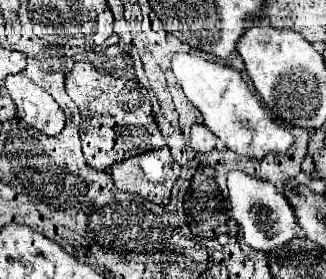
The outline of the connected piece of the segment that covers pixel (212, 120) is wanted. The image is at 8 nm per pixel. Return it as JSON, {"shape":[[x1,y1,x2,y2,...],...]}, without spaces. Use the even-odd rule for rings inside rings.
{"shape":[[176,54,172,60,172,72,178,78,188,100,202,112,206,128,218,136,228,150,248,156,264,158,268,152,286,152,292,144,292,134,282,124,272,122,256,96,248,90,238,70,226,68,216,62,208,62,194,54]]}

